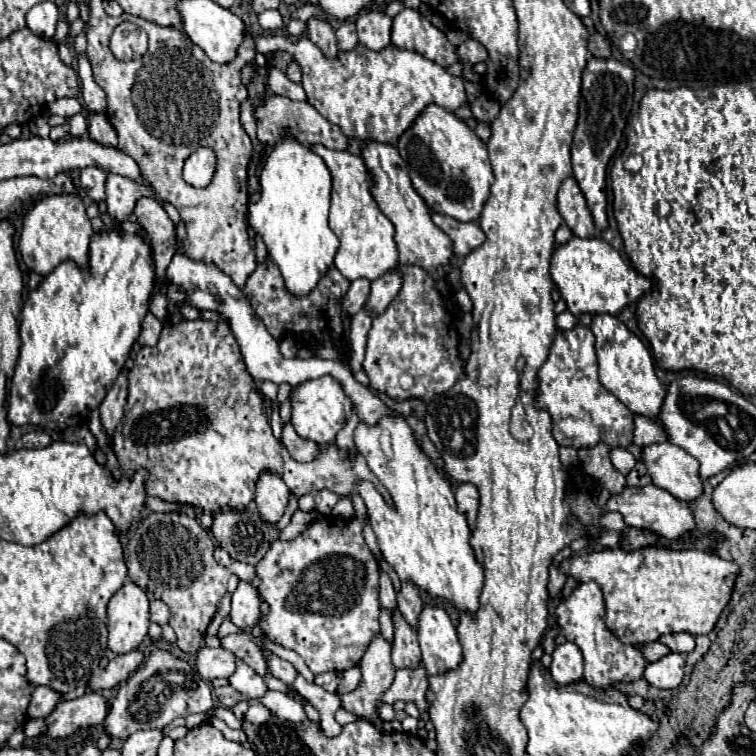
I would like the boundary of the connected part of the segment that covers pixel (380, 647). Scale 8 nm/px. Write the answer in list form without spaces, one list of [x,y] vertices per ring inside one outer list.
[[[381,633],[371,639],[361,659],[361,673],[361,685],[353,693],[341,695],[341,705],[381,727],[381,721],[377,719],[377,701],[395,675],[395,667],[391,663],[391,641],[387,641]]]

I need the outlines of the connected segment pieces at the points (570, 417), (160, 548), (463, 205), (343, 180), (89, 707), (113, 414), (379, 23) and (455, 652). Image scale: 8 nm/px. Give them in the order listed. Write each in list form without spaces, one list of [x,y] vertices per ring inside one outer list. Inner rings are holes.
[[[575,325],[571,331],[557,331],[549,357],[543,363],[543,367],[537,371],[537,389],[535,389],[535,407],[543,409],[551,415],[553,421],[553,439],[559,443],[559,447],[573,447],[573,449],[583,449],[583,447],[595,447],[597,443],[607,443],[611,449],[623,447],[627,449],[633,443],[633,413],[613,395],[609,393],[597,379],[597,355],[595,355],[595,335],[589,327],[585,325]],[[607,427],[607,435],[601,435],[599,429]]]
[[[149,511],[145,519],[131,531],[129,543],[127,543],[127,569],[133,583],[137,583],[141,589],[149,591],[153,597],[167,603],[171,609],[169,625],[177,633],[177,645],[185,653],[195,653],[201,647],[201,641],[205,637],[205,629],[209,621],[213,619],[223,595],[227,593],[227,581],[231,577],[231,571],[223,565],[219,565],[213,559],[213,537],[209,531],[191,515],[187,513],[153,513]]]
[[[431,103],[397,141],[399,155],[407,161],[415,191],[433,213],[453,215],[461,221],[477,221],[493,181],[485,143],[455,113]]]
[[[313,145],[311,149],[325,161],[333,177],[329,227],[339,237],[335,267],[349,281],[355,281],[359,277],[373,281],[381,277],[383,273],[395,269],[397,267],[397,247],[393,241],[395,229],[393,229],[393,223],[379,211],[375,199],[369,193],[369,177],[367,177],[363,159],[347,151],[327,149],[323,145]]]
[[[85,693],[83,697],[59,701],[51,715],[45,717],[45,735],[51,739],[63,739],[75,733],[79,727],[99,725],[107,715],[105,697],[99,693]]]
[[[123,369],[119,373],[119,377],[115,379],[113,387],[107,391],[103,403],[99,405],[99,413],[101,413],[101,423],[107,431],[107,435],[113,433],[113,429],[117,427],[117,423],[123,417],[123,407],[127,403],[127,369]]]
[[[379,9],[365,11],[357,17],[357,35],[359,43],[373,49],[381,51],[391,43],[391,17]]]
[[[425,603],[419,613],[417,637],[421,647],[421,659],[429,675],[453,669],[461,663],[461,645],[457,641],[455,625],[443,603]]]

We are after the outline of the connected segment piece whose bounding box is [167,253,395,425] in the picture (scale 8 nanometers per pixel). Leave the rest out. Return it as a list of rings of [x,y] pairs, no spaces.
[[[177,253],[171,261],[171,265],[167,267],[167,281],[177,283],[177,285],[183,287],[183,291],[189,295],[189,305],[191,307],[197,307],[199,311],[217,311],[217,313],[221,313],[223,317],[229,319],[231,331],[233,331],[233,335],[235,335],[235,339],[241,347],[241,355],[243,355],[247,371],[251,373],[253,379],[273,381],[275,385],[281,385],[281,383],[297,385],[297,383],[303,383],[303,381],[309,381],[309,379],[331,375],[343,387],[343,391],[355,401],[361,421],[373,425],[373,423],[377,423],[377,419],[381,419],[381,415],[395,413],[379,397],[375,397],[367,387],[357,383],[355,377],[351,375],[349,367],[343,365],[343,363],[327,361],[327,359],[313,359],[313,357],[311,359],[285,359],[279,353],[279,343],[267,333],[261,319],[257,319],[257,315],[249,307],[249,301],[245,299],[243,291],[223,271],[217,271],[217,267],[207,265],[207,263],[193,263],[185,253]]]

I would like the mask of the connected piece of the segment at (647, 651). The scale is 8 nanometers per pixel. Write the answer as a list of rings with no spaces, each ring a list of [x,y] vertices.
[[[653,641],[653,643],[647,643],[647,645],[643,645],[641,647],[641,651],[643,651],[643,655],[645,655],[645,659],[647,661],[659,661],[661,657],[665,657],[665,655],[669,655],[671,653],[671,649],[669,647],[665,647],[661,641]]]

